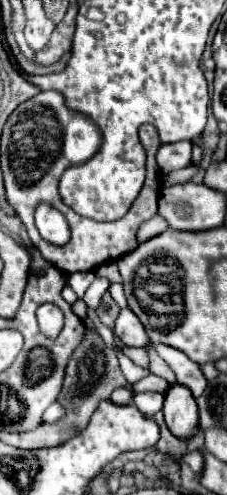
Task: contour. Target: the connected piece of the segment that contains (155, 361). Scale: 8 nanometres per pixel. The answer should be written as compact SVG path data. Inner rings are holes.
M151 343L145 347L147 349L147 353L149 353L149 371L151 373L155 373L155 375L159 375L159 377L163 377L163 379L167 379L167 383L169 385L173 385L177 379L175 379L175 373L171 371L171 367L157 355L157 351L151 347Z

